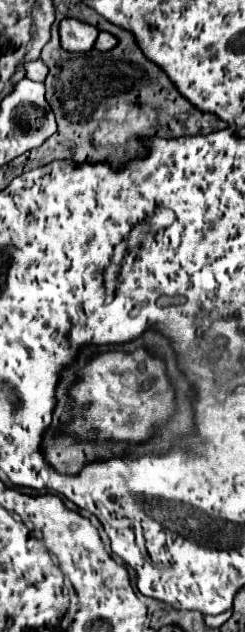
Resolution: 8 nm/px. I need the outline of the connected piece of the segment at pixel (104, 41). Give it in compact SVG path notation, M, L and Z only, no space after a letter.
M100 32L100 34L98 34L98 40L96 40L96 44L94 44L94 48L100 50L100 52L112 50L114 46L116 46L116 38L114 38L112 34L108 34L108 32Z

